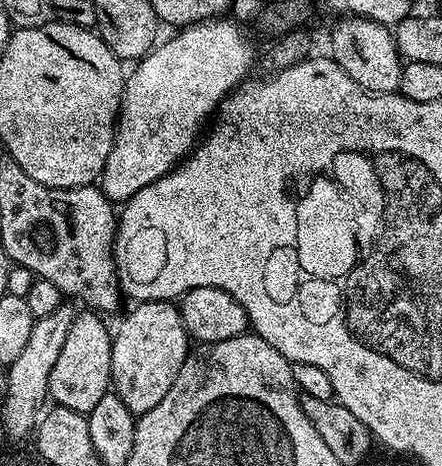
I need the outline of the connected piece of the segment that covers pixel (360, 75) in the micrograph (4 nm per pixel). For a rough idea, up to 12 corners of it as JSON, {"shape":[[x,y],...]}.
{"shape":[[345,16],[331,60],[368,93],[394,93],[404,65],[393,30]]}

